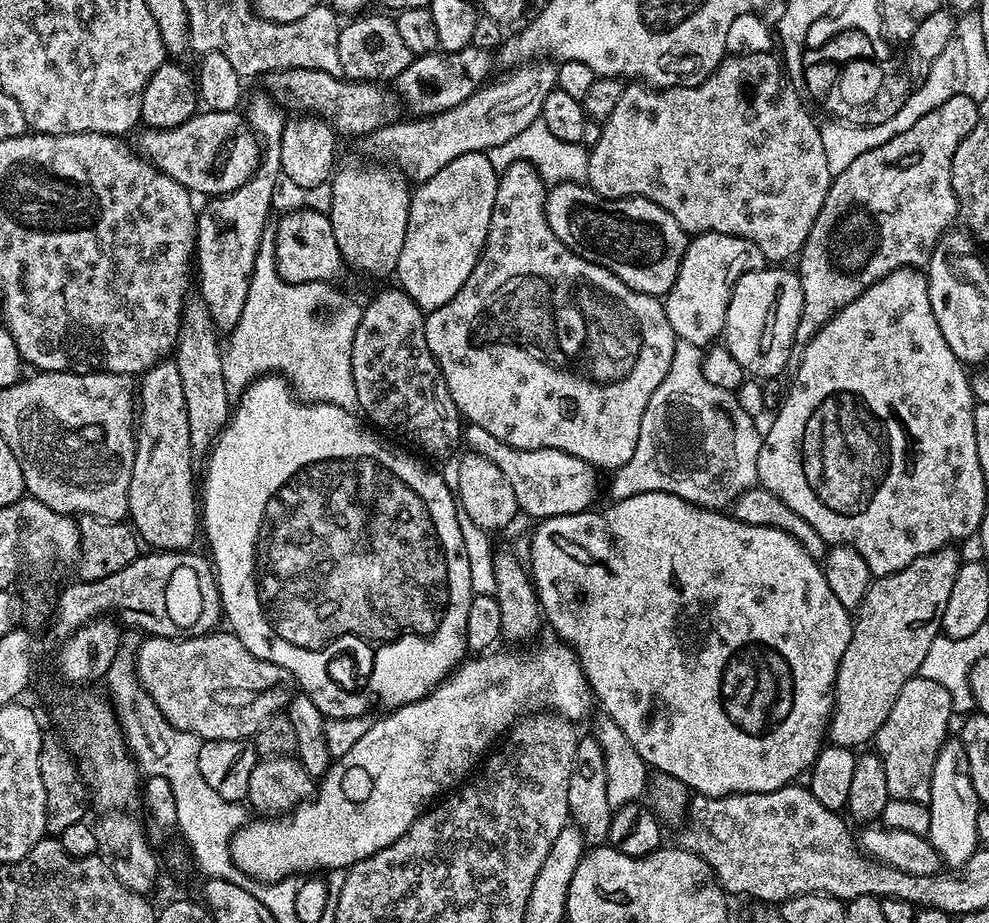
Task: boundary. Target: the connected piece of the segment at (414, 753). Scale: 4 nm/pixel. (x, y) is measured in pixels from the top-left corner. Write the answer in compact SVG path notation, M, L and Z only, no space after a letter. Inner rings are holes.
M559 638L551 639L542 641L540 648L532 648L529 652L492 650L472 658L476 660L465 659L429 696L391 709L381 715L384 716L381 720L375 719L372 728L354 748L331 765L314 799L305 801L291 816L254 818L239 830L233 836L232 860L250 878L262 882L288 880L295 877L292 876L295 872L312 874L324 870L320 868L347 870L398 842L426 806L445 790L463 785L469 779L468 771L476 756L483 757L520 717L551 710L570 721L580 722L592 704L594 708L592 687L576 659L576 651Z

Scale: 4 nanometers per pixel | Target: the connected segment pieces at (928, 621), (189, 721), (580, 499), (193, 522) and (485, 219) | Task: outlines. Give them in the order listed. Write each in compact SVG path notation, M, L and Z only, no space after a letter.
M952 546L940 548L920 556L909 568L873 579L866 598L855 609L850 646L846 646L846 654L842 654L842 662L838 666L836 702L832 705L832 718L828 721L826 733L831 743L856 750L867 740L868 743L875 741L882 722L886 722L886 714L890 714L894 706L894 698L898 698L898 690L902 690L902 686L919 673L922 658L926 658L926 650L930 650L930 642L941 635L940 619L946 610L946 602L950 602L954 578L958 578L962 557L954 549Z
M228 630L183 638L148 636L139 643L136 651L136 676L175 728L199 736L202 741L247 741L255 737L256 732L270 717L281 715L294 699L292 675L274 662L254 658L254 654L250 654L250 650L242 646L240 639Z
M468 424L463 429L462 440L467 451L477 452L487 460L492 460L494 466L498 466L498 470L506 474L523 515L536 516L535 519L541 521L549 520L551 516L569 516L575 512L587 512L593 507L592 499L596 496L598 470L594 465L582 462L580 458L574 458L574 454L566 454L553 448L538 450L515 448L494 438L490 430L482 430L482 426L477 424Z
M165 358L159 364L143 373L142 379L138 384L138 427L136 430L136 453L134 454L134 470L130 474L130 490L128 491L128 516L130 517L131 527L134 529L137 537L149 549L159 550L161 552L183 552L191 549L192 544L198 540L198 480L192 477L192 467L194 461L192 451L190 450L190 418L186 410L186 398L182 394L182 377L178 375L178 366L175 359Z
M471 152L454 158L454 162L446 162L434 178L419 185L413 191L410 202L410 218L406 226L406 242L402 242L402 254L398 254L398 266L394 276L404 293L425 313L438 306L446 306L462 286L466 286L466 278L474 270L478 258L484 249L490 226L490 214L494 214L494 198L498 194L498 170L490 162L487 152Z

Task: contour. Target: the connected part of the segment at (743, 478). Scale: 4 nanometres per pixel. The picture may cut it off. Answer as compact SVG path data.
M677 339L674 350L674 358L671 359L670 370L666 374L666 378L662 380L654 394L650 396L646 406L646 411L642 416L642 423L639 426L638 443L634 448L634 454L631 455L630 462L626 462L622 467L615 469L613 480L610 484L610 492L612 498L617 500L625 500L626 498L634 497L636 494L644 493L670 493L676 497L691 504L698 504L701 507L710 508L713 510L722 510L729 507L733 501L740 497L746 490L757 485L757 464L758 454L761 453L761 442L763 435L761 429L758 430L755 417L746 413L742 409L741 403L738 402L735 393L722 389L720 386L711 385L707 381L704 374L704 352L703 349L694 343L686 342L682 339Z

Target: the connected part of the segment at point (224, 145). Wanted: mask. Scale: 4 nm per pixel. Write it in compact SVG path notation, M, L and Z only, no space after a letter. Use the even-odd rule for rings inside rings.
M197 111L195 116L173 128L143 129L135 147L141 156L155 168L170 174L193 194L201 192L204 198L225 196L246 183L260 161L260 141L239 111Z

